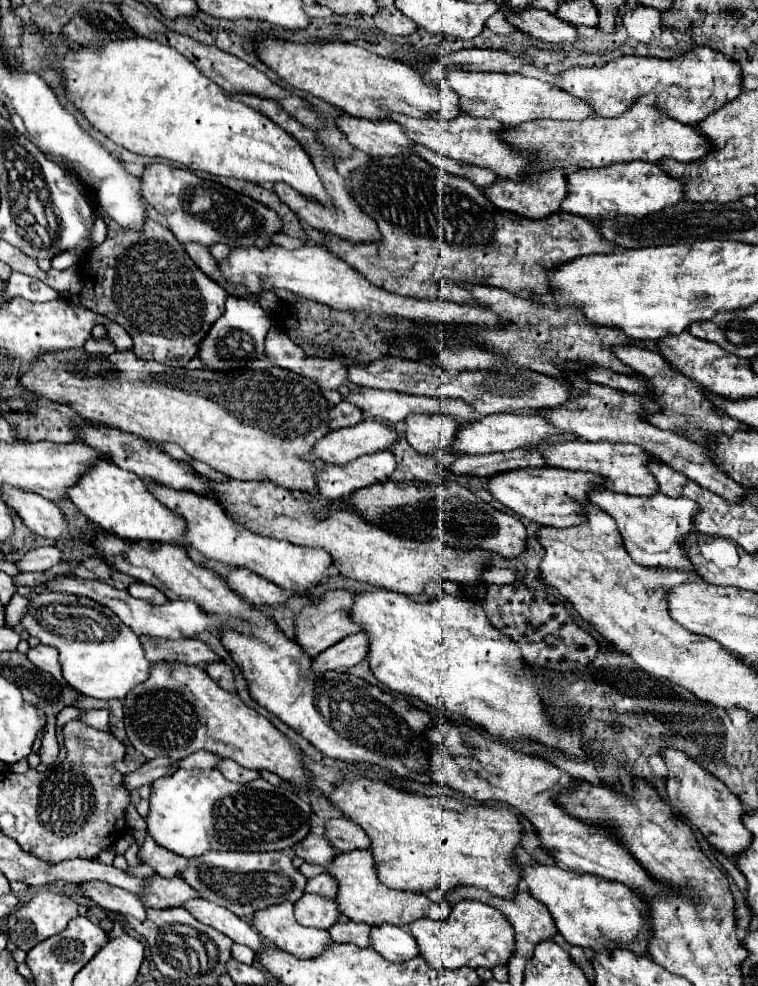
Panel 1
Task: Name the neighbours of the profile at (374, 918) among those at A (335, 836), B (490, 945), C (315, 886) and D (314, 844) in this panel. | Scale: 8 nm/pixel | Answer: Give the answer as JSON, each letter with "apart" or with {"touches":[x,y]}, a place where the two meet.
{"A":{"touches":[355,849]},"B":{"touches":[432,918]},"C":{"touches":[337,881]},"D":{"touches":[333,860]}}

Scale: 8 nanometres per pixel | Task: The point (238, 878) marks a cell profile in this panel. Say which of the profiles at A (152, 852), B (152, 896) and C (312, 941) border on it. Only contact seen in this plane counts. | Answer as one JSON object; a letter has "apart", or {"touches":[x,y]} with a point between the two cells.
{"A":{"touches":[185,868]},"B":{"touches":[190,887]},"C":{"touches":[272,905]}}

